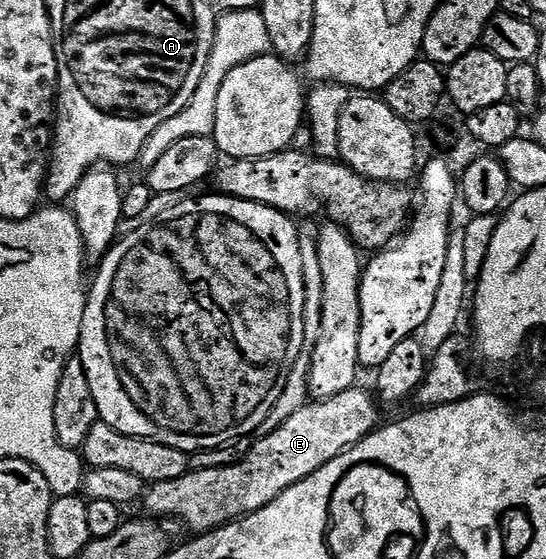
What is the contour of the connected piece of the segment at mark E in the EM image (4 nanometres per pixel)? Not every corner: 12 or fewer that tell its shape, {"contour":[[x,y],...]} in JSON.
{"contour":[[356,386],[304,404],[247,455],[152,483],[191,534],[269,506],[380,427]]}

